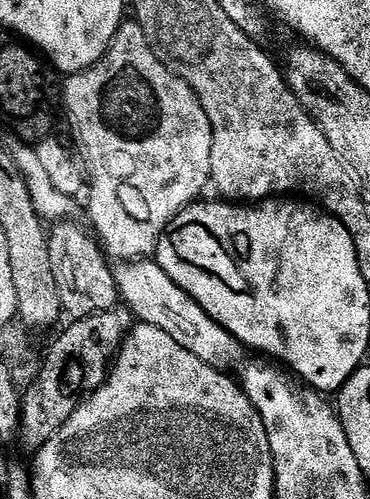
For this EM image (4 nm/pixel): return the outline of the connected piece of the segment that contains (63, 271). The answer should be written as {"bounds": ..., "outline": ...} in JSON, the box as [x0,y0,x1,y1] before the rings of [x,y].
{"bounds":[48,222,120,320],"outline":[[[60,222],[53,228],[56,229],[48,232],[48,249],[50,250],[50,266],[54,274],[54,282],[58,282],[58,298],[61,309],[67,315],[69,312],[72,320],[81,320],[90,314],[98,314],[117,307],[120,292],[116,288],[116,274],[109,257],[102,251],[101,245],[91,235],[88,237],[76,225],[76,222]]]}

